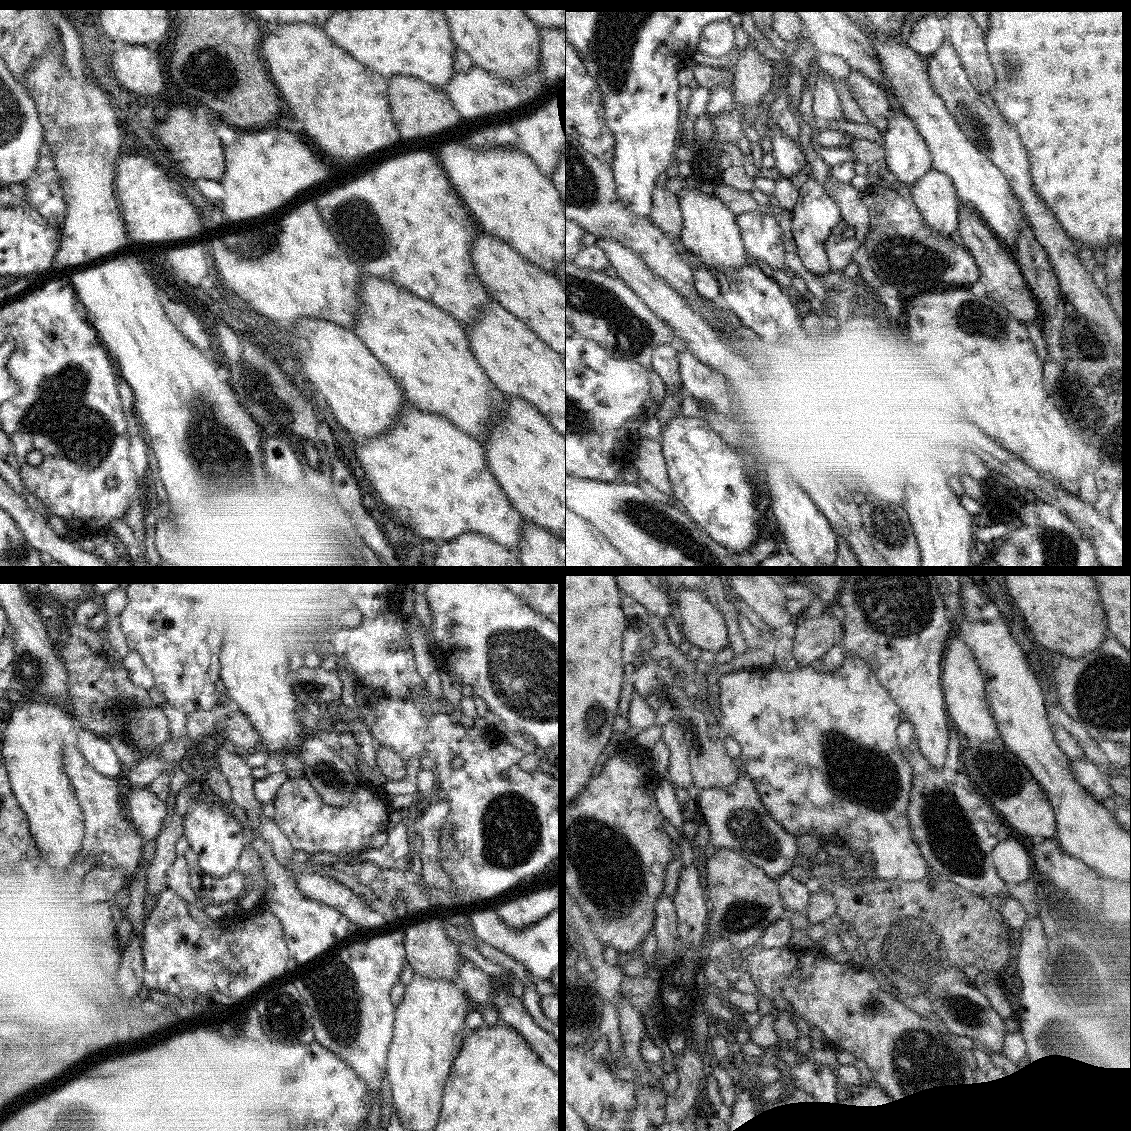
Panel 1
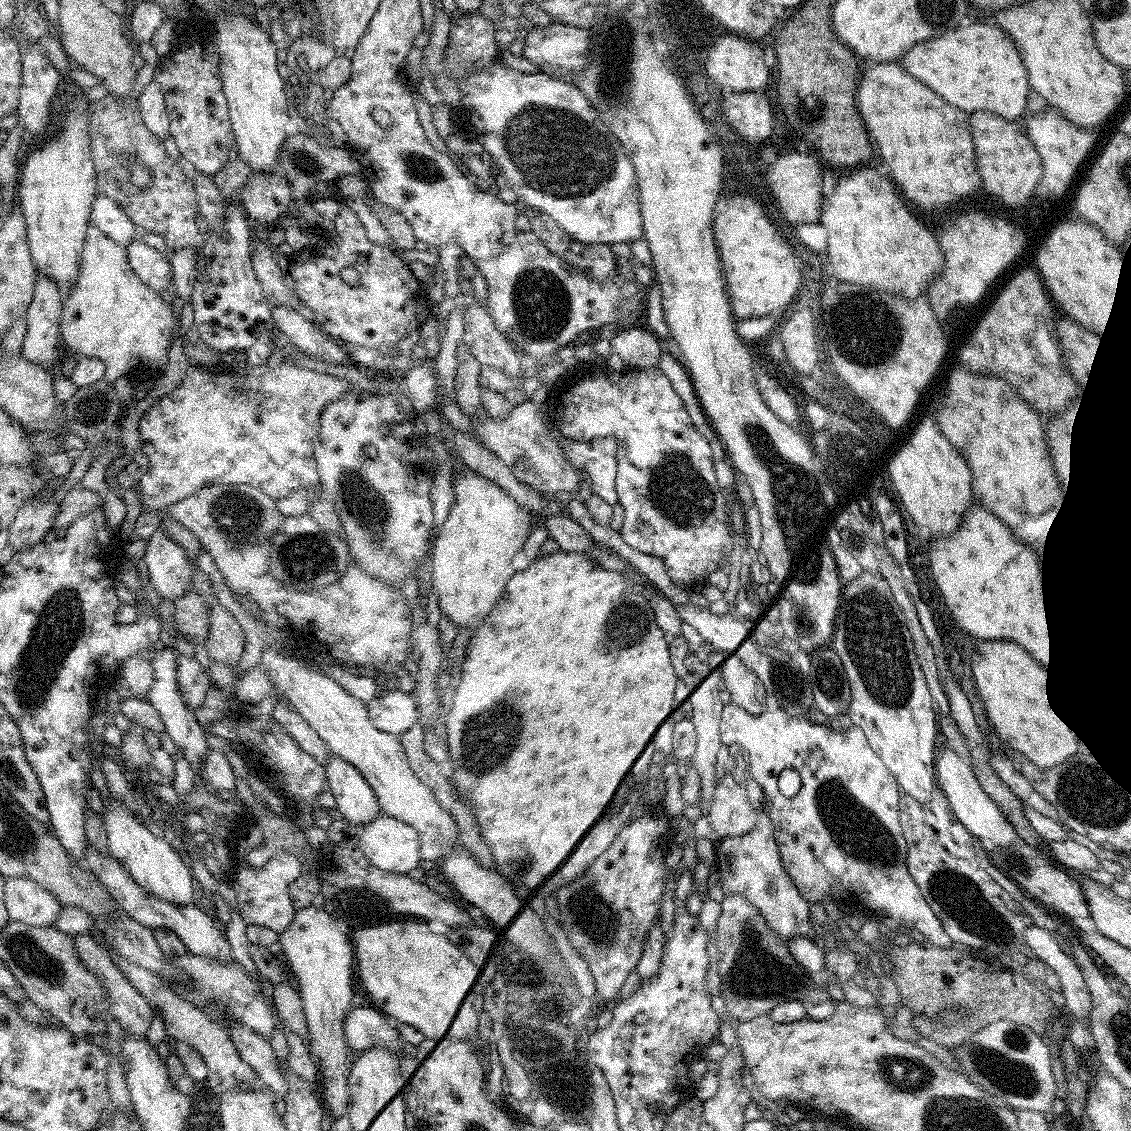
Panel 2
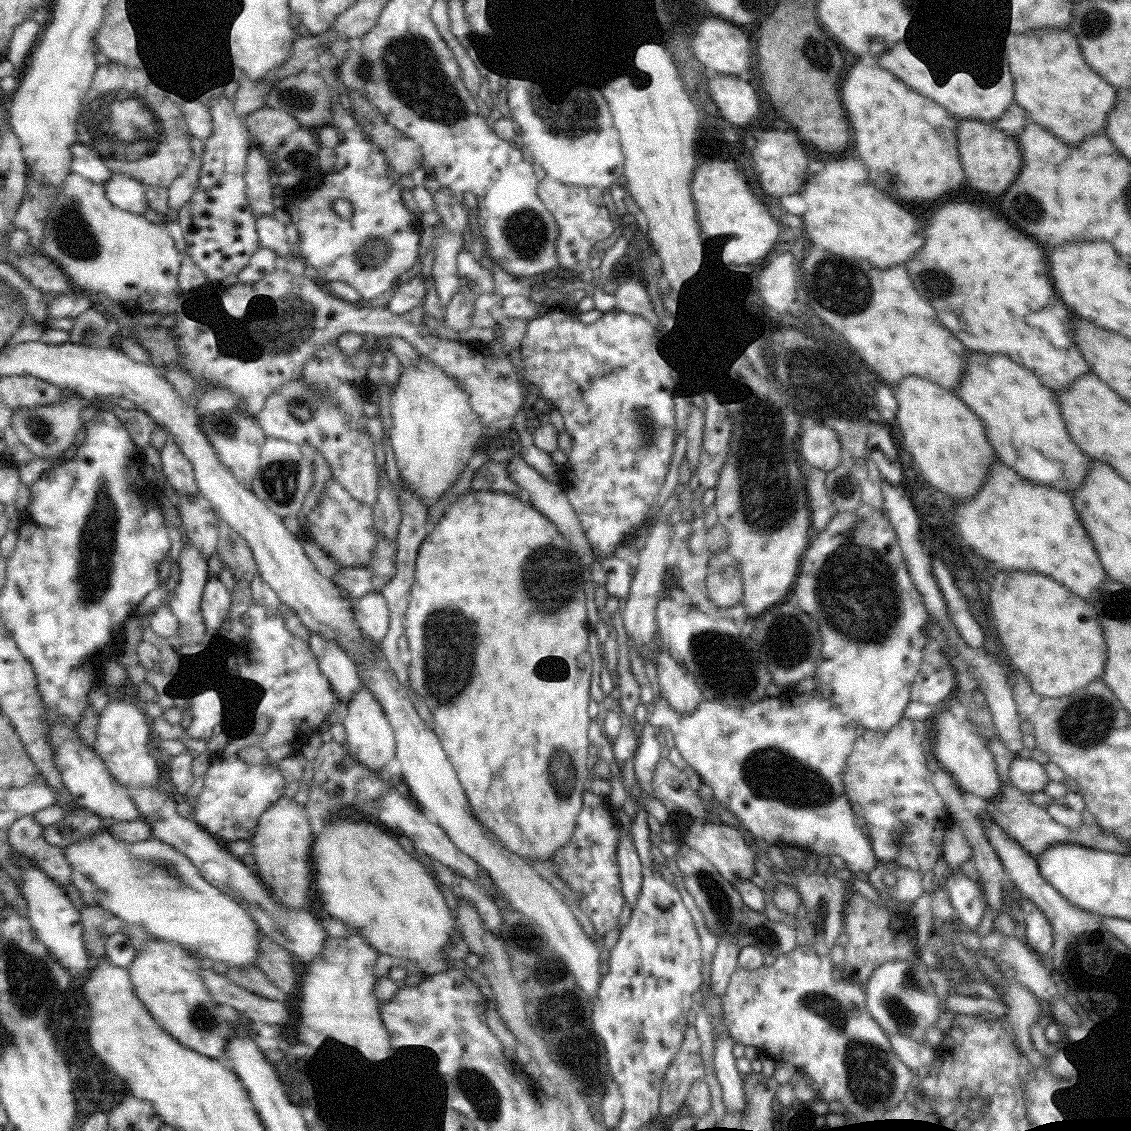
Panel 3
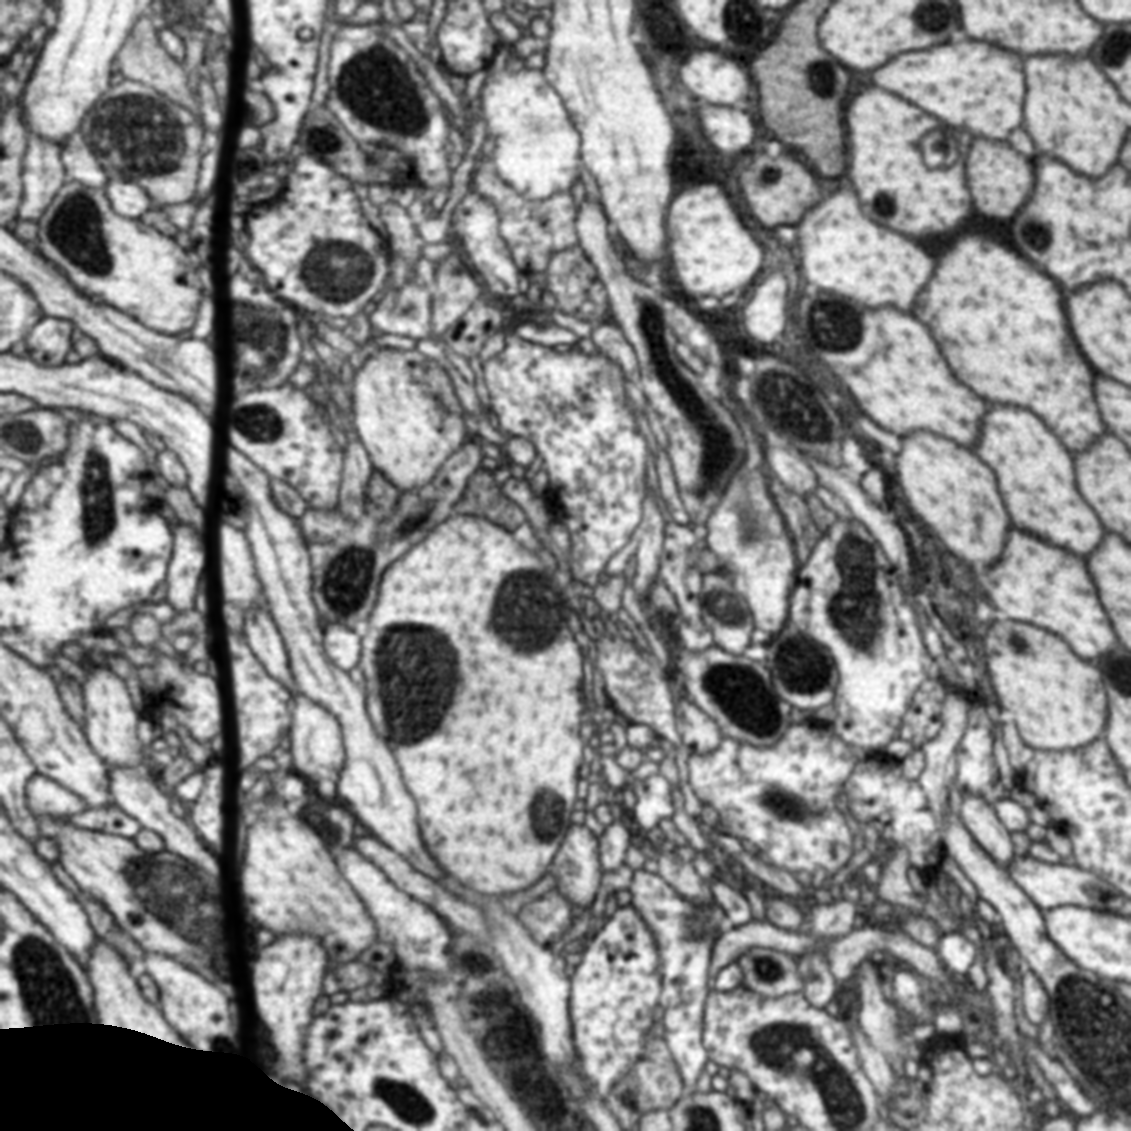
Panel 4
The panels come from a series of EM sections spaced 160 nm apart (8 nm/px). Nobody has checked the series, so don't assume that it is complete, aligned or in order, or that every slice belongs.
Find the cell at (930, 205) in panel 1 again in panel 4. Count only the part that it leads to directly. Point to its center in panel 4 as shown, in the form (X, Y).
(320, 754)

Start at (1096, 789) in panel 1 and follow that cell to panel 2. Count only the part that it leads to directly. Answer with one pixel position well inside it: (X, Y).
(1074, 855)

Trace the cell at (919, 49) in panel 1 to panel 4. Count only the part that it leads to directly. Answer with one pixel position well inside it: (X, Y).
(345, 646)

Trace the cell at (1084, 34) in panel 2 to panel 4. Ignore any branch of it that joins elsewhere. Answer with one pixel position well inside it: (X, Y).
(1073, 112)

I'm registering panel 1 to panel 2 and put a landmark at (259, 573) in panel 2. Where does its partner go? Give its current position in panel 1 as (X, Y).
(242, 1048)

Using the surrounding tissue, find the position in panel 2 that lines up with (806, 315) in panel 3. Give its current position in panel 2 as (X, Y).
(835, 376)

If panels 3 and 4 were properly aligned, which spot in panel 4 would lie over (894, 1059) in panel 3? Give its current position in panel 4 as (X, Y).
(880, 1102)

